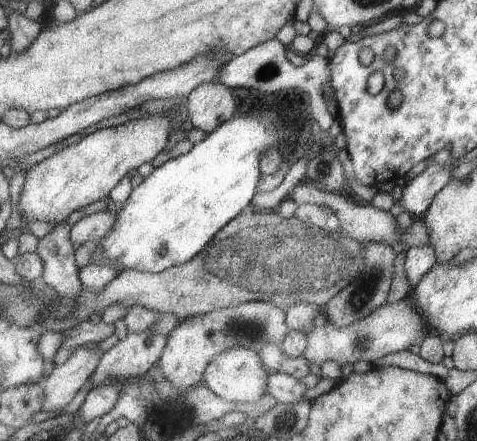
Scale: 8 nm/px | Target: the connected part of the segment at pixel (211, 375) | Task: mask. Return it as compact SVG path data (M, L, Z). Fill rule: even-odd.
M231 348L213 357L204 371L202 382L226 402L232 404L254 402L258 404L258 400L266 392L269 373L270 371L261 362L257 352L247 348Z

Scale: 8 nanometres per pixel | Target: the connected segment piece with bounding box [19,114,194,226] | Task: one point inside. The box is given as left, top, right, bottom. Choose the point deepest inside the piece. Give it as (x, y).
(78, 175)

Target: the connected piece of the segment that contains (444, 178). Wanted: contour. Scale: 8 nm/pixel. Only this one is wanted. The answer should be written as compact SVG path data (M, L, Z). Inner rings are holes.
M451 162L450 166L433 163L425 170L407 182L402 191L402 208L408 211L415 218L423 216L428 210L428 205L432 202L433 196L444 188L444 185L452 178L452 169L456 167Z

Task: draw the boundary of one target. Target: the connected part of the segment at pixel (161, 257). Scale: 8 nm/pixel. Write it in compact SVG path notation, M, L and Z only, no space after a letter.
M255 110L250 114L236 112L230 120L208 133L202 142L195 144L190 152L173 157L155 168L141 184L132 188L126 202L115 206L117 215L114 226L109 235L98 242L102 247L102 260L81 268L83 286L91 288L91 291L99 291L124 271L159 273L176 264L191 261L223 226L251 204L261 174L259 156L270 147L280 146L282 142L288 146L297 143L294 132L296 126L284 122L282 116L276 118L274 110Z

